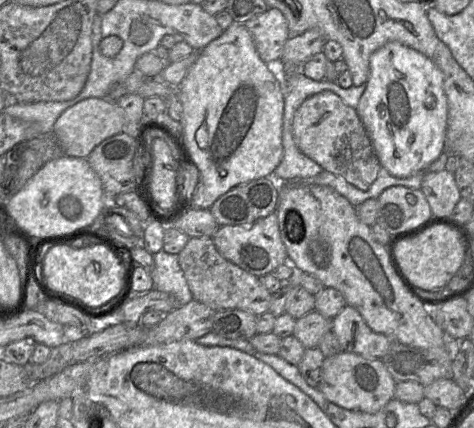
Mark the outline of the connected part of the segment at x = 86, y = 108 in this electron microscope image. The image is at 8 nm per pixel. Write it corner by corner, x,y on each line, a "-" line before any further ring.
87,98
63,112
55,122
52,133
64,155
87,159
97,145
123,132
124,123
124,111
116,101

